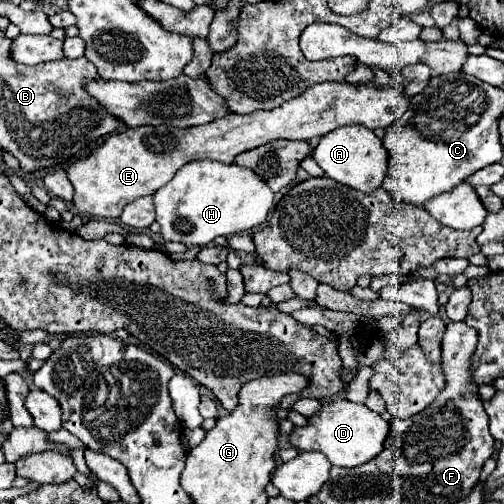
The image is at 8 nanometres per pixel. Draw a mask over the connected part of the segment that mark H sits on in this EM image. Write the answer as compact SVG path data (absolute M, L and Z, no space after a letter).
M198 160L184 164L174 178L154 194L156 222L164 240L190 246L206 246L218 236L234 236L258 228L272 210L274 192L250 168Z

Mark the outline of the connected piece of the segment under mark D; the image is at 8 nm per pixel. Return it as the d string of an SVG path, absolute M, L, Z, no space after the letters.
M338 398L324 404L314 416L310 416L308 426L294 428L294 432L290 434L290 442L298 450L314 450L326 454L332 466L356 468L382 452L388 432L390 422L384 420L380 414L372 412L364 404L354 404L350 400Z

